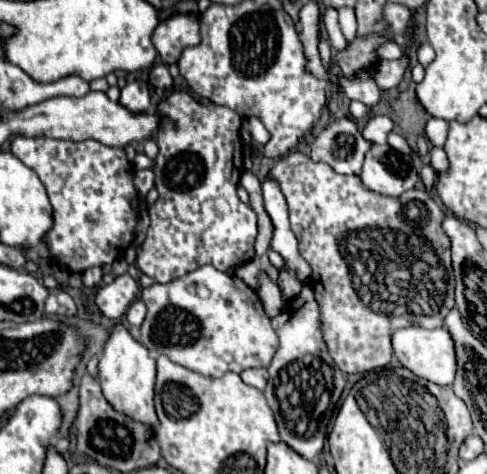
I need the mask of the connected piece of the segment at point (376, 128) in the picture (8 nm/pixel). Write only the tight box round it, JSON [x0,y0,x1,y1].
[361,116,393,144]

